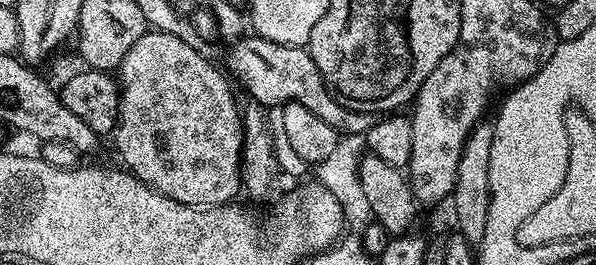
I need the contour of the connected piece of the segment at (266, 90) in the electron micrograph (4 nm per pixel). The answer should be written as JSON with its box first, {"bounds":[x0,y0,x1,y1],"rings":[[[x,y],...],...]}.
{"bounds":[226,33,373,136],"rings":[[[251,33],[236,41],[234,45],[228,46],[226,50],[228,50],[226,70],[230,78],[236,84],[239,82],[255,98],[252,100],[256,104],[270,109],[275,106],[278,108],[284,103],[300,103],[305,105],[305,109],[310,109],[317,117],[321,117],[321,121],[333,125],[333,129],[342,134],[366,136],[368,129],[373,126],[372,116],[368,112],[342,107],[331,96],[331,90],[325,85],[307,47],[277,45]]]}

